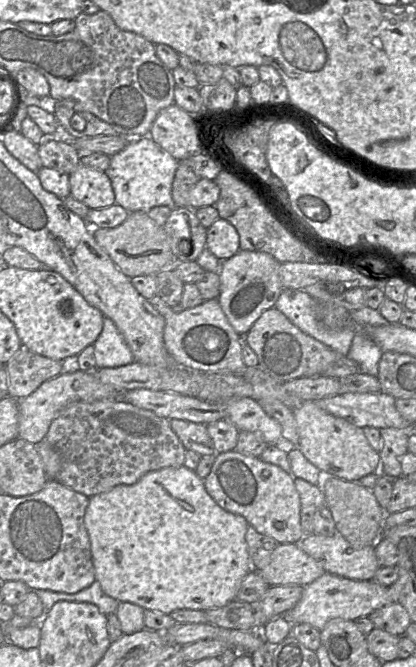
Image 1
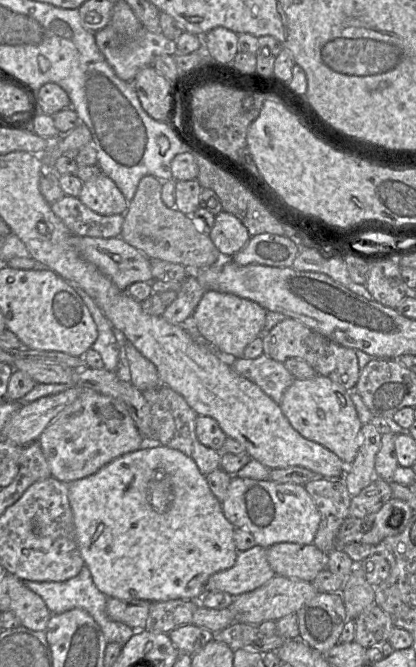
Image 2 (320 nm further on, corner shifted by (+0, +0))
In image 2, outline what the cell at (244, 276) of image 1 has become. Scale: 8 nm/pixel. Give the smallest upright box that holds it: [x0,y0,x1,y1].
[231,233,299,267]

